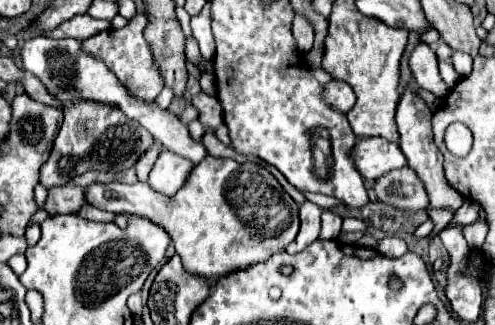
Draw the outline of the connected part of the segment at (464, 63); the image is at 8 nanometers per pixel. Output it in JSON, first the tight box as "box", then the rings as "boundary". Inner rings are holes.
{"box":[452,51,473,76],"boundary":[[[456,51],[452,55],[452,65],[460,76],[468,76],[472,71],[473,58],[469,54]]]}

